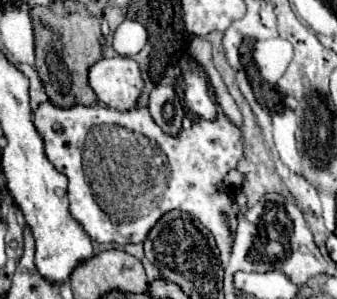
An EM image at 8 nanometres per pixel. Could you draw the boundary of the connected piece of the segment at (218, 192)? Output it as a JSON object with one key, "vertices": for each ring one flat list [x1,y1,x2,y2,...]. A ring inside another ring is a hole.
{"vertices":[[45,101,35,111,35,127,43,139,45,157,51,161,59,173,69,179,69,205,71,215,85,227,87,235,97,243,143,243,151,225,163,217,167,211,183,211,197,217,215,237,217,247,221,249,221,261,227,261,231,255,231,237,229,237,229,211,231,211,231,187,225,187,223,177,237,167,239,157,243,155,241,129,235,127,225,113,215,121,199,119,189,131,181,129,179,137,169,137,161,131,159,125,149,115,147,107,137,107,131,111,107,109,103,105,75,105,71,109,55,107]]}

